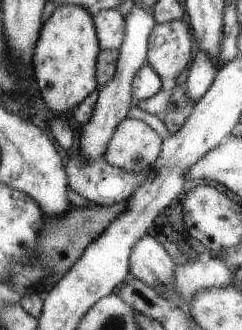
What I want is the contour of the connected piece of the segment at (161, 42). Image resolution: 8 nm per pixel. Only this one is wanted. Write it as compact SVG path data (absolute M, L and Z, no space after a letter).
M187 22L162 23L153 30L147 63L167 79L179 79L187 62L193 61L193 34Z

